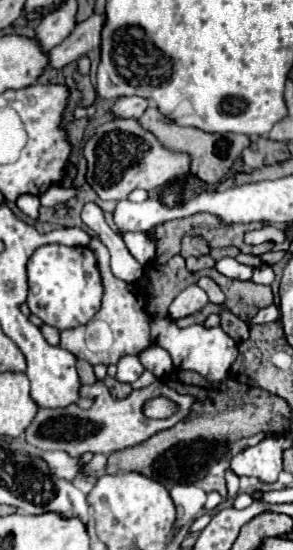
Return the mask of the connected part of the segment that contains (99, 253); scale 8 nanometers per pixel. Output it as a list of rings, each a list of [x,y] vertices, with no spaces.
[[[92,238],[88,242],[88,248],[92,248],[92,252],[96,254],[96,262],[98,262],[98,270],[100,270],[100,278],[102,278],[102,284],[104,284],[104,296],[102,296],[102,304],[100,304],[100,312],[96,312],[94,320],[102,320],[106,322],[108,326],[112,326],[112,346],[106,350],[106,352],[92,352],[88,350],[86,346],[86,340],[84,340],[84,334],[86,334],[86,326],[80,326],[80,328],[72,328],[72,330],[64,330],[62,332],[62,340],[60,340],[60,346],[68,352],[72,352],[76,358],[80,360],[86,360],[90,362],[92,366],[96,364],[118,364],[118,360],[122,356],[138,356],[142,350],[146,350],[150,346],[150,328],[148,328],[148,322],[150,322],[150,316],[146,312],[146,300],[144,300],[144,294],[142,290],[136,286],[136,284],[130,284],[128,288],[128,282],[124,280],[118,280],[112,272],[110,272],[110,254],[108,254],[108,248],[100,242],[100,238]]]

